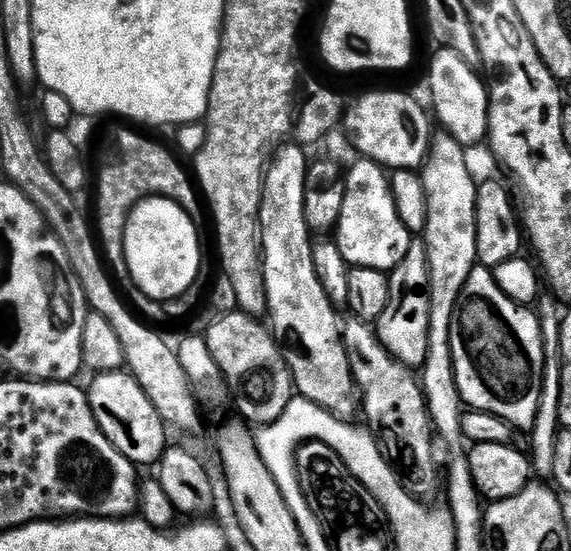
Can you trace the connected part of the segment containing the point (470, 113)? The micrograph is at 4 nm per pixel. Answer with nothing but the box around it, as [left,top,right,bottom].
[430,46,490,150]

